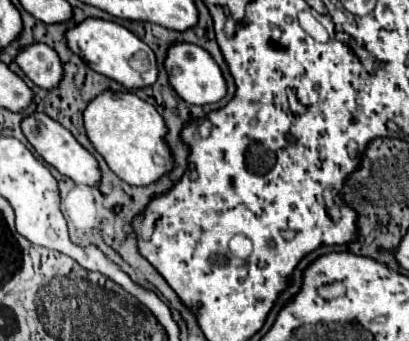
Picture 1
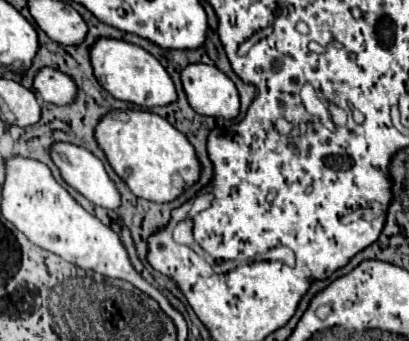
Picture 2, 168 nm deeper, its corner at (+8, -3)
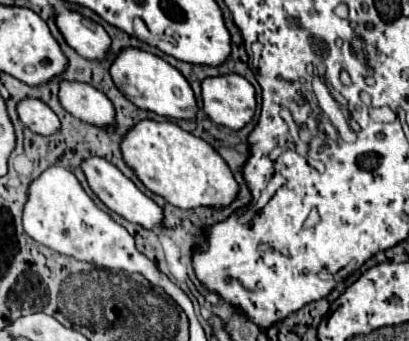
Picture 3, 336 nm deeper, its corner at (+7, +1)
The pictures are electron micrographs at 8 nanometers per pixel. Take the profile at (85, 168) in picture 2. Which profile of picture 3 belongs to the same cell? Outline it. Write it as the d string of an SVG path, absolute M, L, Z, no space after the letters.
M91 156L91 158L85 158L81 162L81 170L87 178L87 184L89 188L95 192L95 196L113 212L117 212L119 216L123 216L125 220L129 222L135 222L135 224L141 224L145 228L151 228L151 230L157 230L161 226L161 208L151 200L147 198L129 178L125 178L109 160L105 158L99 158L99 156Z

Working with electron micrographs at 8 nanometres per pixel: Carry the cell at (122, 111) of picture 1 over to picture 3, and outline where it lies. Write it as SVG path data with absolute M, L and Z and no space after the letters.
M139 120L123 134L121 154L147 190L183 210L195 206L225 206L239 190L227 162L205 140L185 132L169 120Z

